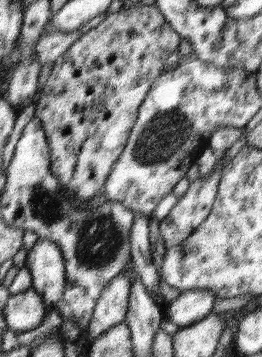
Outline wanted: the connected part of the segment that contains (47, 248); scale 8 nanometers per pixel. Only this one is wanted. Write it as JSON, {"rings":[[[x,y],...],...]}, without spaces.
{"rings":[[[38,240],[28,251],[25,268],[32,276],[32,286],[46,303],[60,302],[66,286],[66,264],[61,247],[50,240]]]}

